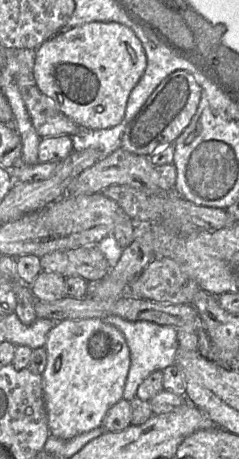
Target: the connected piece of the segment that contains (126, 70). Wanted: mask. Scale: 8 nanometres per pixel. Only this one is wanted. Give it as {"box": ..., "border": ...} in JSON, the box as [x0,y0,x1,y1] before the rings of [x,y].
{"box":[32,22,146,130],"border":[[[90,22],[74,28],[63,28],[60,32],[44,41],[35,50],[35,61],[32,70],[35,85],[38,87],[41,93],[50,97],[55,102],[57,108],[68,118],[73,120],[85,130],[112,128],[124,120],[129,95],[146,69],[145,51],[140,40],[136,37],[131,29],[116,22]]]}

